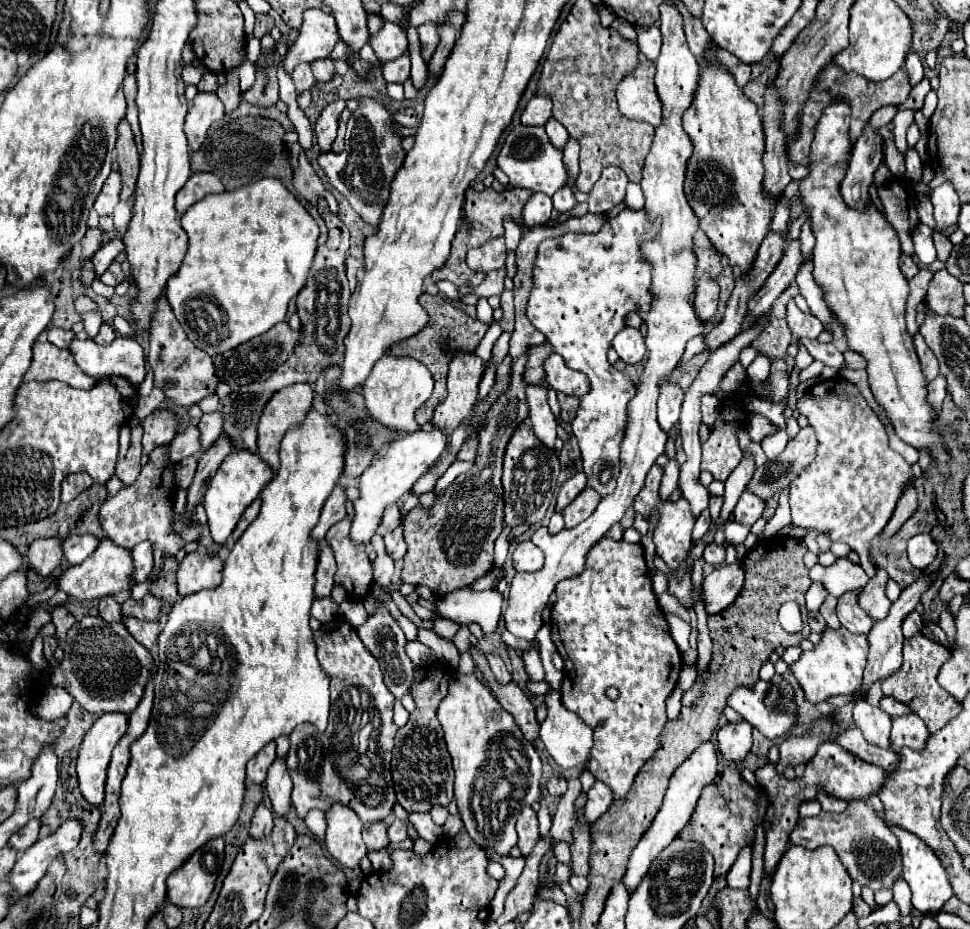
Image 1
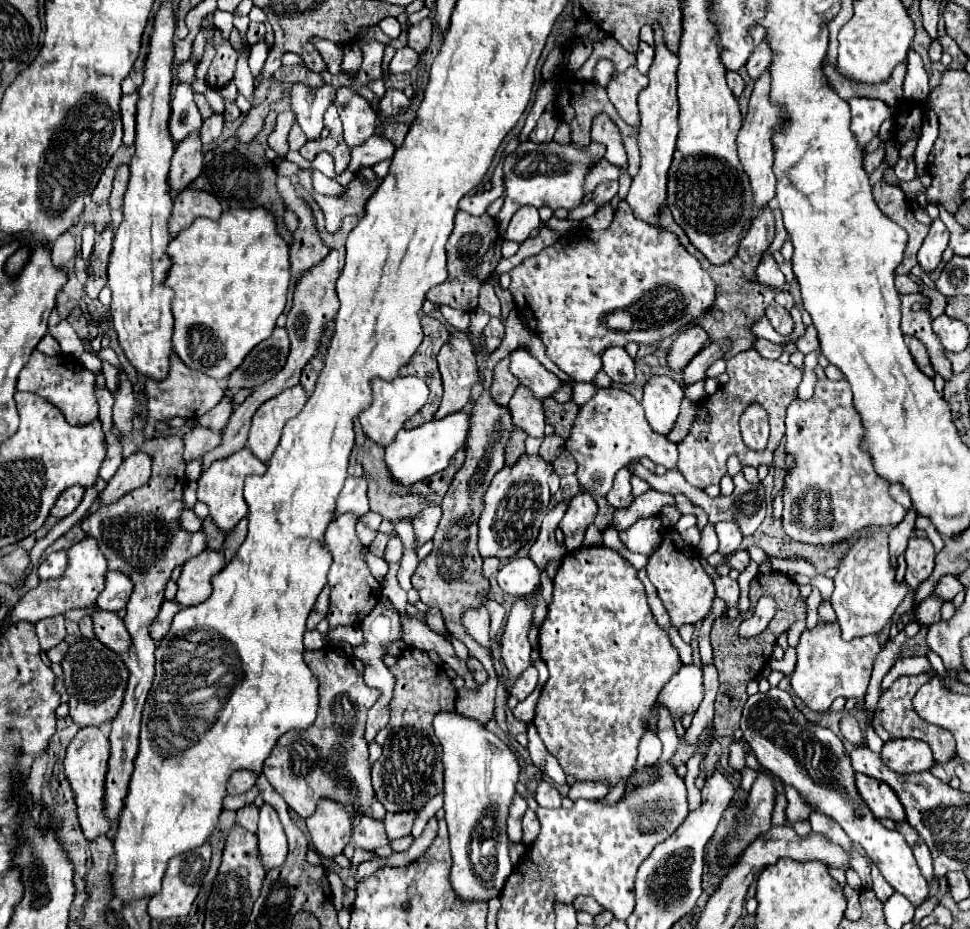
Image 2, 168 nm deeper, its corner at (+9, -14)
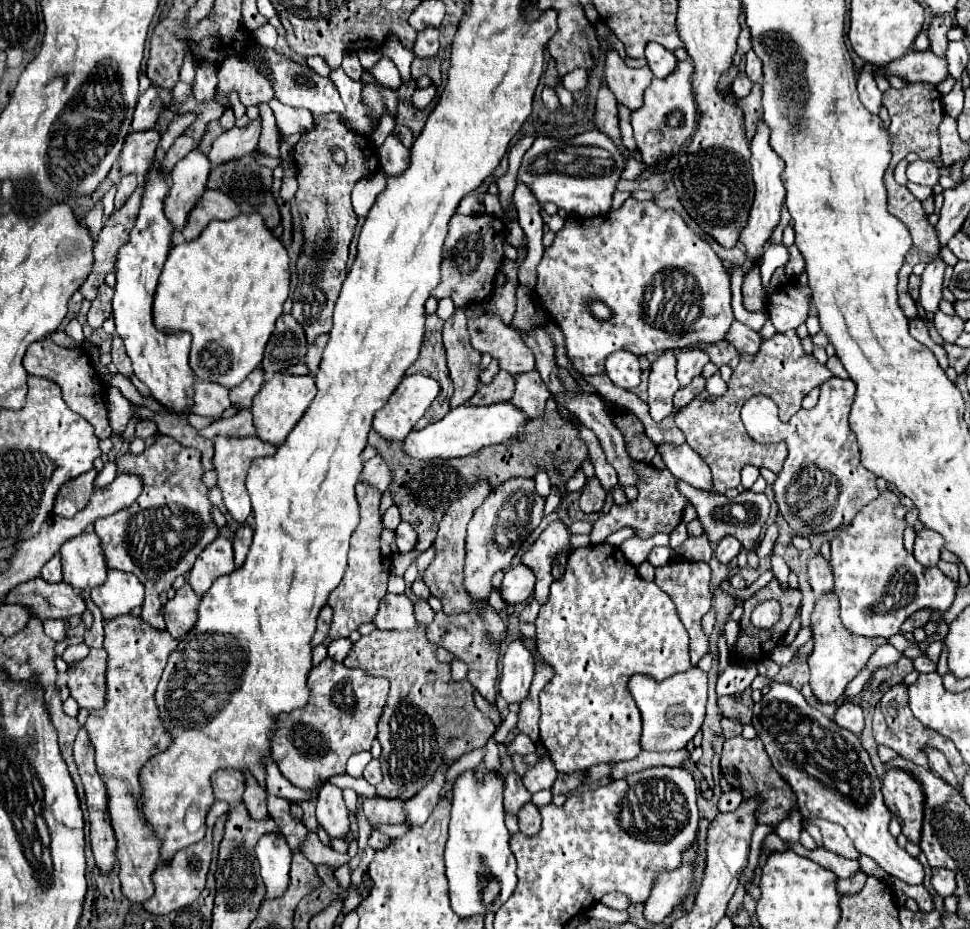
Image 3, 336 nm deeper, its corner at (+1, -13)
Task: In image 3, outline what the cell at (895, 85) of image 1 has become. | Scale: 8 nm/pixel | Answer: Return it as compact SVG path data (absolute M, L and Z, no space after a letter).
M930 49L924 53L916 53L916 51L908 51L904 57L892 61L890 65L872 71L870 67L864 67L866 71L870 71L872 75L880 75L880 77L900 77L900 79L908 79L908 81L926 81L932 85L938 85L940 81L946 79L948 69L946 69L946 59L944 57L936 57Z

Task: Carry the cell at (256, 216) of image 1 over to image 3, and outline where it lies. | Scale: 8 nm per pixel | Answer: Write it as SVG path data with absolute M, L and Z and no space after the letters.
M250 213L228 221L210 221L200 237L170 249L154 295L154 323L160 329L170 323L174 331L192 333L190 367L198 379L216 381L228 389L236 387L260 365L274 323L288 299L290 275L290 257L282 241L266 227L264 217Z

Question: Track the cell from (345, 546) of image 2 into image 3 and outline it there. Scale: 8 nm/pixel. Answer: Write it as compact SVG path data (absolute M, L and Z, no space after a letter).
M364 483L356 485L356 499L360 503L360 523L350 539L350 551L348 551L348 569L340 585L330 593L328 605L334 607L334 619L330 627L330 637L350 637L352 631L356 631L364 623L372 623L382 597L386 595L386 581L388 581L388 567L382 555L382 535L384 525L378 515L380 505L380 493L372 487L364 487Z

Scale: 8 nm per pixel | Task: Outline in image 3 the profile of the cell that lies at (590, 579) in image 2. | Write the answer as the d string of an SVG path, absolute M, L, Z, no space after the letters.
M608 543L572 549L560 581L550 587L550 599L536 619L538 651L552 665L554 677L540 693L540 741L560 773L584 771L598 763L634 759L640 747L640 711L628 689L632 675L642 673L664 681L690 669L688 633L672 599L656 585L644 581L624 553Z

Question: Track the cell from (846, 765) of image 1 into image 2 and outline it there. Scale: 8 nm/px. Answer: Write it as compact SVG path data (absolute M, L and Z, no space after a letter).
M856 774L856 784L858 784L860 796L864 798L864 802L868 804L868 808L874 812L878 820L880 818L890 818L894 822L906 820L904 808L898 796L892 792L892 788L888 788L888 784L876 778L868 778L864 774Z

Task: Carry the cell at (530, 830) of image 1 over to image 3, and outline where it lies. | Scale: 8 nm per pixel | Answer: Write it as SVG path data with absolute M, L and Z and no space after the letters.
M506 773L508 779L508 789L504 793L504 807L508 815L518 815L518 811L530 803L530 793L526 791L526 787L522 785L522 779L518 773Z

